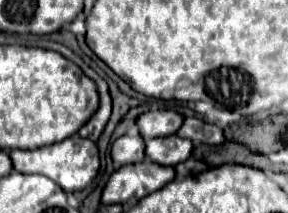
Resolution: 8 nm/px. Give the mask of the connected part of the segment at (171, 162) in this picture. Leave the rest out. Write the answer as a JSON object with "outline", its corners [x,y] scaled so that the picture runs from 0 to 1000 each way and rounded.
{"outline":[[[615,629],[580,648],[524,648],[510,657],[510,742],[573,779],[608,779],[642,761],[670,714],[670,667],[649,648],[622,648]]]}

